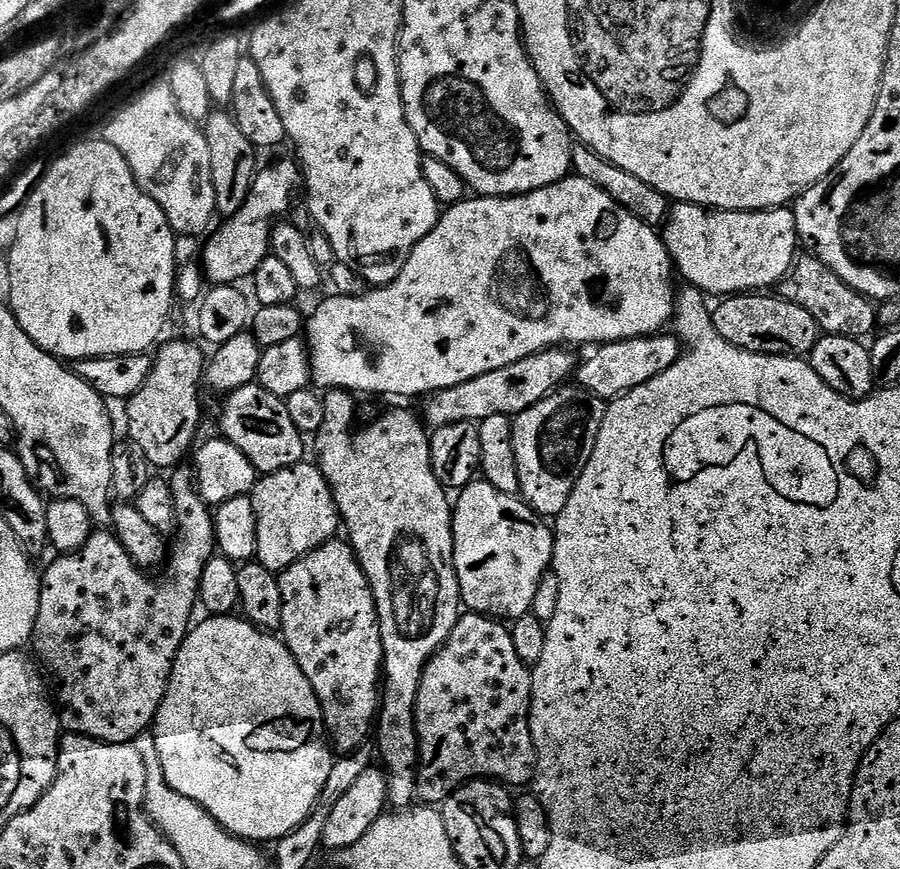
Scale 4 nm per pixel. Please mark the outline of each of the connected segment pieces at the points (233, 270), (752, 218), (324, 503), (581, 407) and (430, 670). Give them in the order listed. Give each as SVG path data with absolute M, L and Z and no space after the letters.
M295 159L280 160L269 168L261 167L257 171L252 192L246 198L242 210L227 217L223 221L224 225L207 237L208 245L203 245L202 269L209 285L236 286L241 283L239 280L247 281L258 270L260 263L270 255L273 228L281 218L287 217L284 215L287 214L296 191L301 191L301 188L302 173Z
M676 202L662 225L662 235L679 279L712 298L775 289L798 259L796 214L788 206L767 212L721 212Z
M301 462L293 468L261 475L250 495L258 530L256 560L274 574L284 572L341 531L340 511L336 509L326 478L315 463Z
M561 386L542 402L515 417L512 422L514 458L518 462L520 496L541 518L555 518L570 502L570 494L594 454L606 402L585 388Z
M477 612L461 615L460 621L454 626L450 638L433 656L432 661L424 667L422 682L418 686L416 699L416 733L420 743L420 765L416 767L416 794L419 803L424 806L440 806L469 780L490 780L499 782L513 789L523 784L531 785L536 778L536 747L532 741L530 730L530 714L532 713L532 673L529 665L518 658L518 650L514 650L514 638L511 631L501 621L491 616L480 616Z

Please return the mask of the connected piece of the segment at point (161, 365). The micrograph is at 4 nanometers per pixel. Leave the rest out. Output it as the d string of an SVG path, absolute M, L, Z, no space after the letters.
M172 340L169 344L163 344L159 345L160 353L155 353L150 378L142 390L138 390L138 394L134 394L126 402L126 408L128 408L126 436L138 446L138 450L142 450L142 454L153 469L172 470L183 461L180 459L188 451L188 455L193 451L197 443L196 431L200 428L200 384L202 388L202 381L206 376L206 356L204 358L204 352L198 345L191 344L188 340Z

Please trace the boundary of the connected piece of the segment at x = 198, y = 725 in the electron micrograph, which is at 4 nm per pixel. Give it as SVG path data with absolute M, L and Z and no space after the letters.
M236 614L208 616L200 625L198 624L189 631L178 650L172 673L168 679L168 689L164 695L164 701L154 721L156 749L158 758L162 762L162 774L174 791L190 798L194 803L200 804L233 836L249 842L278 841L298 826L302 826L302 822L306 822L309 814L319 804L326 780L330 778L334 752L326 735L322 706L314 694L314 686L310 686L306 674L302 674L302 666L298 666L294 654L290 654L290 650L279 635L266 632L263 628L255 628L249 620Z

